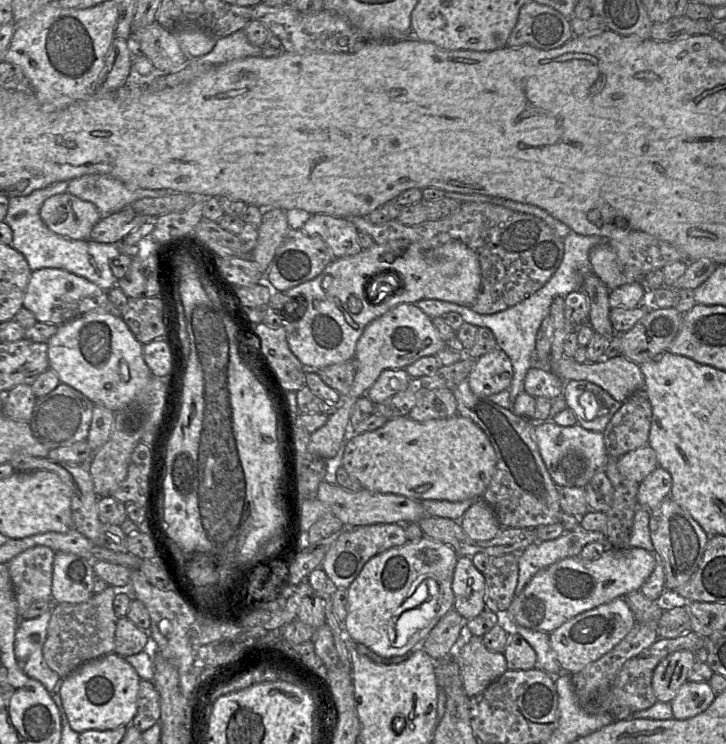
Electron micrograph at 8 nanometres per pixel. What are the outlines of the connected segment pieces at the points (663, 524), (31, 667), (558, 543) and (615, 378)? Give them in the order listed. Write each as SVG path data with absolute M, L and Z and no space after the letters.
M670 496L649 512L649 530L654 552L660 556L665 569L665 589L675 590L685 584L698 569L709 535Z
M51 610L34 619L21 619L14 639L14 654L20 669L39 681L51 693L60 677L45 662L42 648L46 641Z
M578 526L556 539L538 541L527 546L517 554L519 575L515 596L521 593L536 573L565 558L579 556L583 547L592 542L607 545L603 532L587 531Z
M615 356L596 363L578 363L563 357L551 369L566 381L584 380L594 383L623 403L632 393L644 388L644 376L637 363L625 356Z

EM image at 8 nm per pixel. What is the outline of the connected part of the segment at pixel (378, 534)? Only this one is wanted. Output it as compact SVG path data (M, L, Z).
M373 524L346 529L326 553L321 568L337 589L348 589L365 563L384 551L407 542L403 524Z

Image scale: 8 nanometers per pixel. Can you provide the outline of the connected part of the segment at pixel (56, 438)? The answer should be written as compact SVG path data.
M61 383L50 393L36 398L29 422L34 438L49 451L70 446L87 439L93 416L94 403L71 386Z

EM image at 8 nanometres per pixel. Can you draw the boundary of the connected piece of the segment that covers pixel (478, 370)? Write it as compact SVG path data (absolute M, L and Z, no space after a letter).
M499 347L475 359L469 376L471 391L478 396L490 397L509 390L514 370L508 355Z

